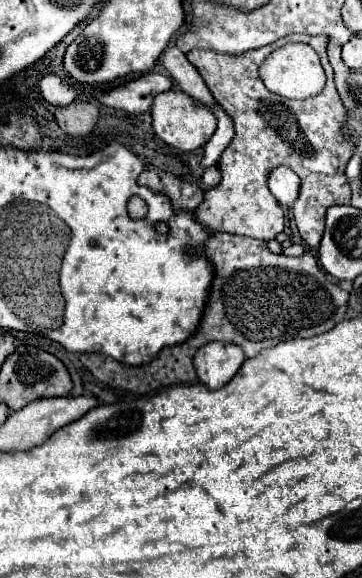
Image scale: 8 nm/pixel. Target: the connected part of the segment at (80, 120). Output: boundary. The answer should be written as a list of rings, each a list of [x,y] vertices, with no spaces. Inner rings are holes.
[[[46,103],[46,107],[54,113],[60,129],[64,129],[66,135],[74,135],[74,137],[82,137],[88,135],[96,121],[98,121],[98,107],[92,103],[72,103],[66,109],[54,109],[52,105]]]

